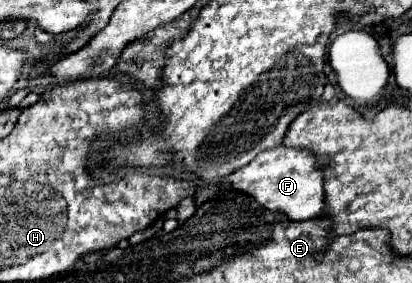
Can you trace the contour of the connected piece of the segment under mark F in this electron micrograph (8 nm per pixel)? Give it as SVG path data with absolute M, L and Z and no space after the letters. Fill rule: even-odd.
M279 144L277 148L257 154L255 160L251 160L247 166L225 176L219 188L233 186L239 192L253 196L263 208L285 212L289 220L309 220L325 210L323 182L325 182L325 168L321 168L321 162L313 152L309 152L307 148L291 148Z

